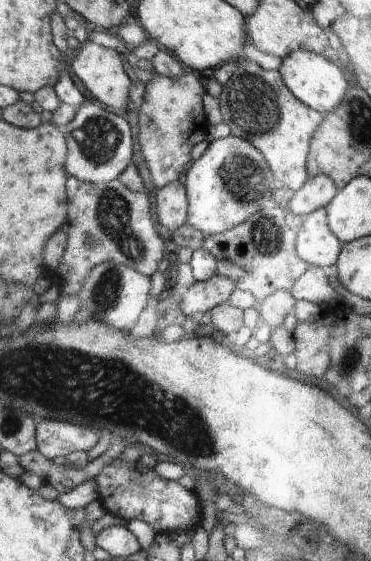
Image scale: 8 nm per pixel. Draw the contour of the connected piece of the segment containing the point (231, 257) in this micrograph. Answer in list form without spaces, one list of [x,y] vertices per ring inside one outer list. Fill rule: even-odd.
[[[259,209],[240,225],[219,234],[209,235],[203,241],[202,248],[217,259],[218,273],[227,278],[232,278],[235,281],[235,287],[239,290],[254,295],[257,304],[276,290],[289,290],[310,265],[296,255],[297,229],[286,224],[285,214],[284,209]]]

